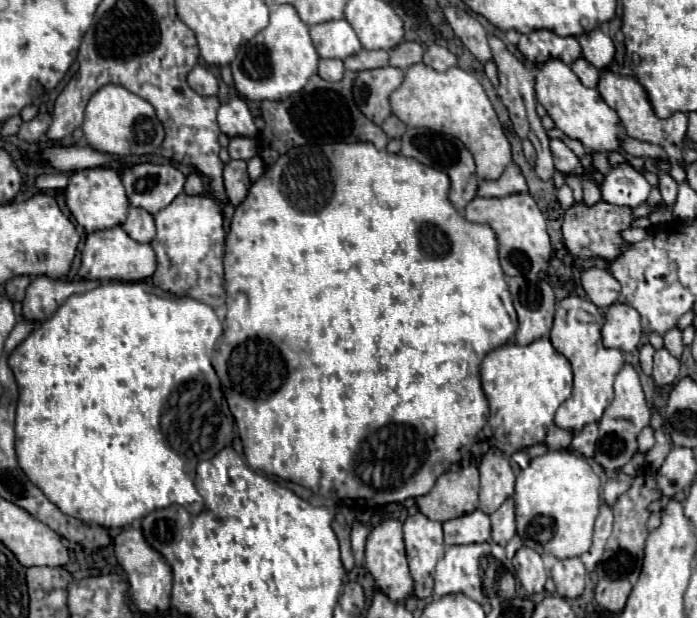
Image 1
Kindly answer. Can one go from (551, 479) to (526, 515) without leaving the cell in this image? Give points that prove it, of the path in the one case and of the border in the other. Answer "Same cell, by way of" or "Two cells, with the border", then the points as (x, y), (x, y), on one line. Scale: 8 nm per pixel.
Same cell, by way of (542, 500)

